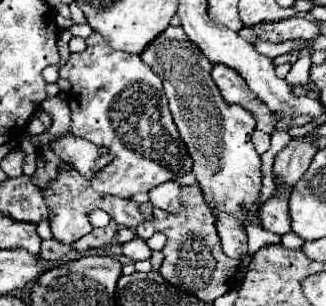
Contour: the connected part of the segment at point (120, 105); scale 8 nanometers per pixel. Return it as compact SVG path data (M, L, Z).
M92 33L86 37L86 49L80 53L70 53L68 61L58 73L62 79L72 83L72 95L68 95L68 105L72 111L72 135L88 139L100 147L108 147L114 155L114 161L108 163L96 177L92 177L90 183L96 191L116 197L132 197L136 193L148 193L164 181L192 173L192 159L172 121L162 79L158 79L158 75L144 65L138 55L116 51L102 35Z

